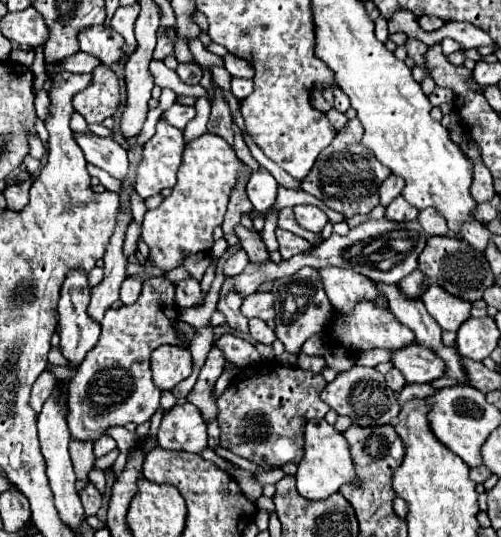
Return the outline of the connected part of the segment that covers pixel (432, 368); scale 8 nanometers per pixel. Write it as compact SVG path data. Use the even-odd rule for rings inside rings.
M415 343L391 351L391 363L403 373L407 383L429 383L443 377L443 361Z

